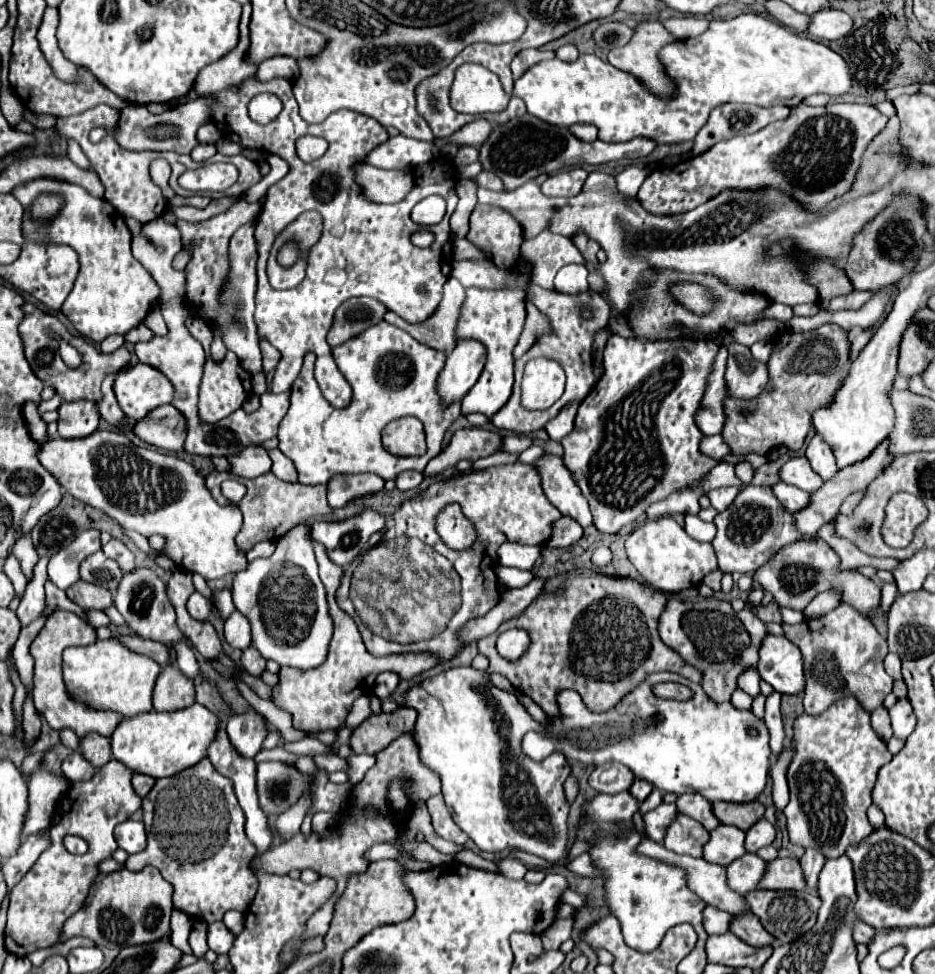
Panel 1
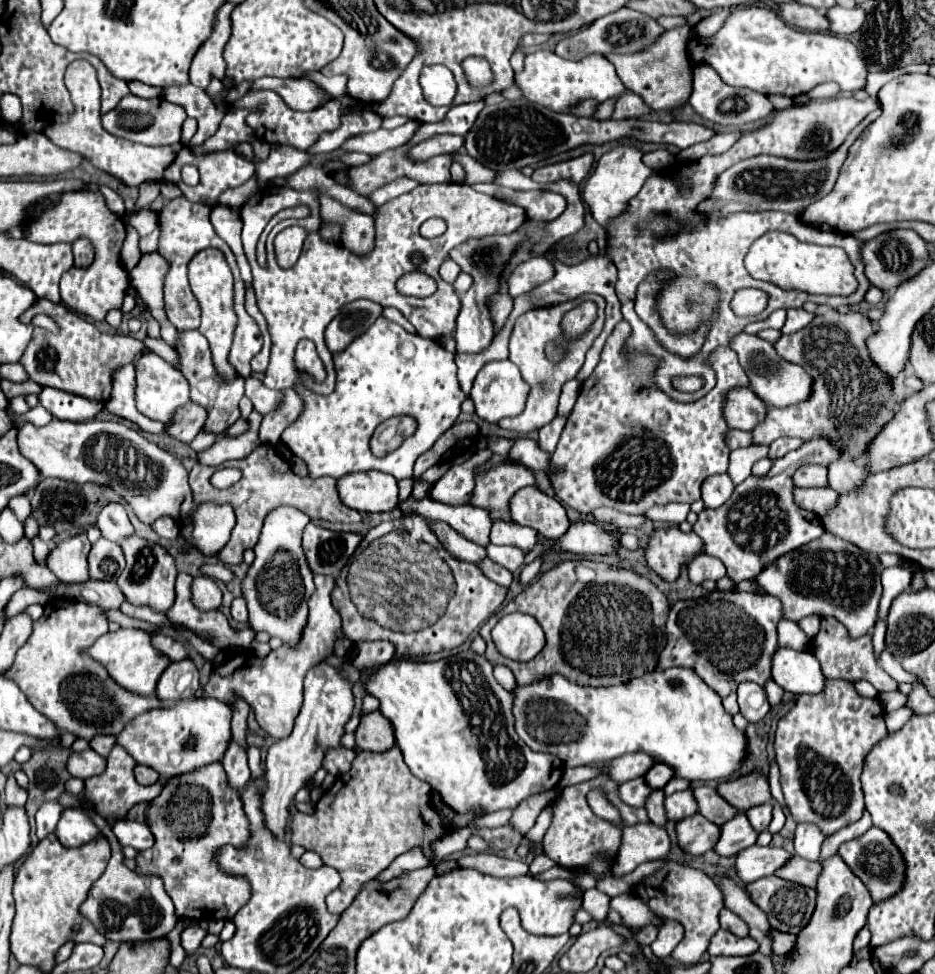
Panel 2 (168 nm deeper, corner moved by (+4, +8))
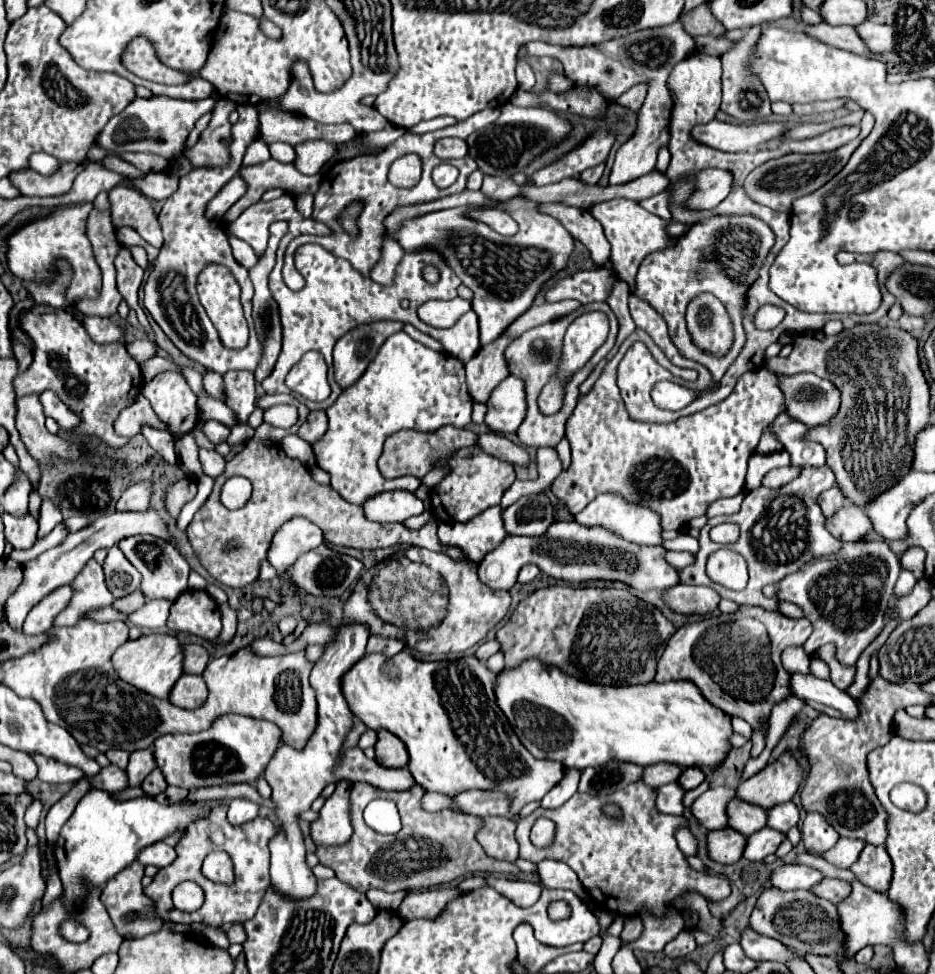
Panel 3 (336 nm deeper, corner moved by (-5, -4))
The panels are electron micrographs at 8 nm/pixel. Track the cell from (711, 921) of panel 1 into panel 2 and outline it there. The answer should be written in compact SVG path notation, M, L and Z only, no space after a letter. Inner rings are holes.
M728 908L722 910L720 924L722 924L724 930L728 930L728 932L732 932L736 936L742 936L742 938L748 936L748 924L740 916L736 916L732 910L728 910Z

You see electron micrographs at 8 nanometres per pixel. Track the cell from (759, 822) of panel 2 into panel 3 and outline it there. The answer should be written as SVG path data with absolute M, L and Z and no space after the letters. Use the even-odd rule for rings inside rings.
M785 802L767 810L767 826L777 832L787 832L791 826L799 822L799 808L793 802Z

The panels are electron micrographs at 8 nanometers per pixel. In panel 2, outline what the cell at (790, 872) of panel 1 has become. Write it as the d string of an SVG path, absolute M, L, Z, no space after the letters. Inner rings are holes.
M794 856L790 860L790 864L786 864L786 868L780 868L776 872L776 876L786 878L796 884L802 884L802 886L808 886L808 888L816 888L816 880L818 880L820 872L822 872L820 862L810 862L810 860Z

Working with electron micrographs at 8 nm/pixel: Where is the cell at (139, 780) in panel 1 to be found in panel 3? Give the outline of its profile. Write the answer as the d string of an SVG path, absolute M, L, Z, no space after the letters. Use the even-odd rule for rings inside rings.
M155 768L155 770L153 770L153 772L143 780L141 788L143 788L149 796L157 796L159 792L163 792L163 790L167 788L167 782L165 782L165 778L163 778L161 770L159 770L159 768Z

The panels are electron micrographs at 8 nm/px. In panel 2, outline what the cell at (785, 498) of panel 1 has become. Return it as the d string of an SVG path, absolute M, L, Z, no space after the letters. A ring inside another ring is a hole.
M796 488L794 498L798 500L800 508L814 512L816 516L826 516L832 508L836 508L840 494L832 488Z

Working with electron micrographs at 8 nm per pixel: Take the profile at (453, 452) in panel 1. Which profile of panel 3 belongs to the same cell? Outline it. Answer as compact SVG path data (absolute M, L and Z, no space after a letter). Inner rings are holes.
M443 426L437 432L415 432L415 430L401 430L391 434L385 440L382 454L378 460L379 471L385 478L397 478L405 474L413 474L417 478L423 478L433 466L441 460L449 460L455 452L463 448L477 446L477 434L471 430L459 430L453 426Z

